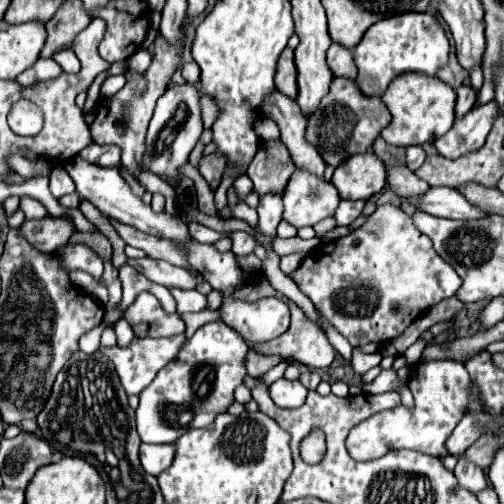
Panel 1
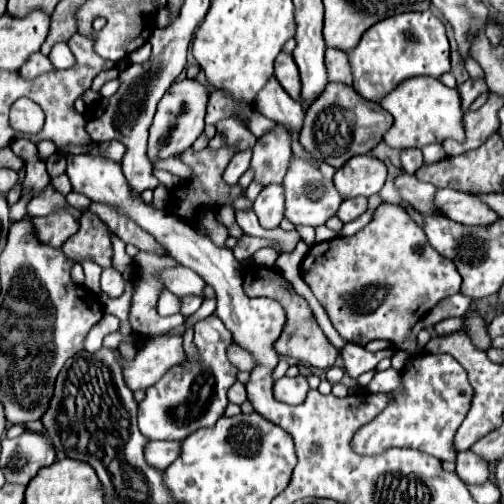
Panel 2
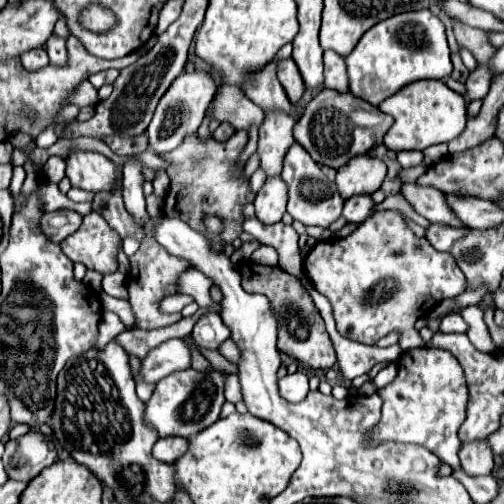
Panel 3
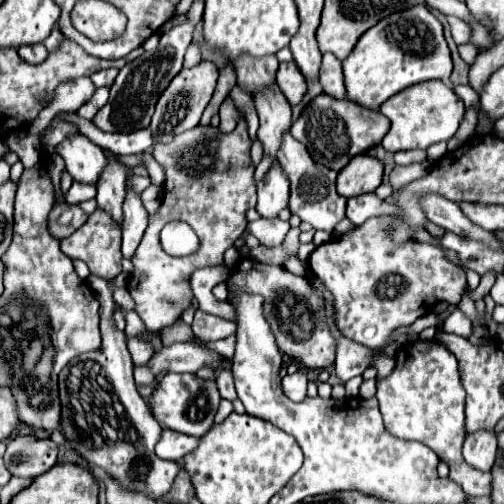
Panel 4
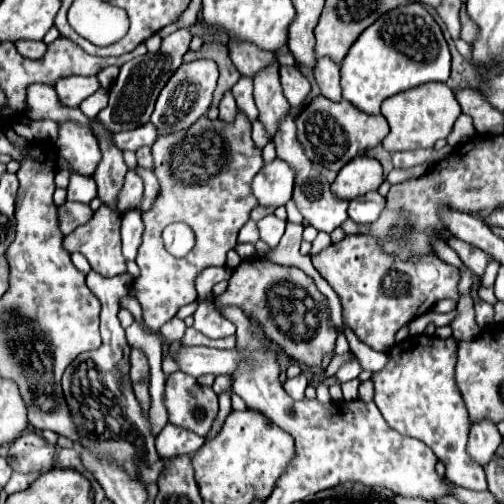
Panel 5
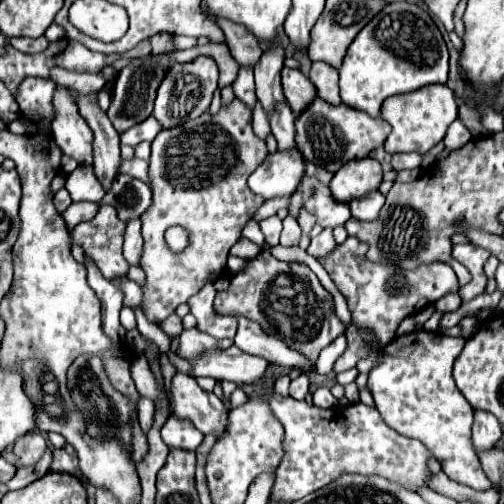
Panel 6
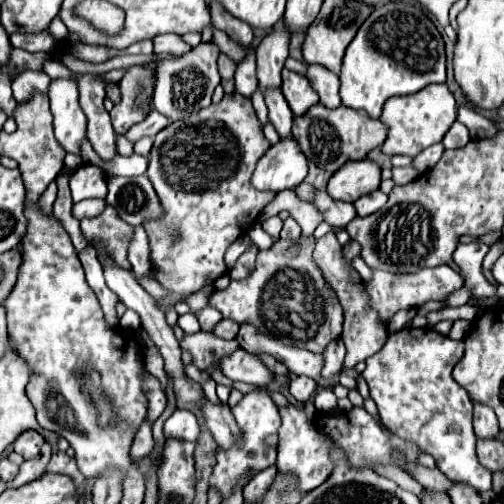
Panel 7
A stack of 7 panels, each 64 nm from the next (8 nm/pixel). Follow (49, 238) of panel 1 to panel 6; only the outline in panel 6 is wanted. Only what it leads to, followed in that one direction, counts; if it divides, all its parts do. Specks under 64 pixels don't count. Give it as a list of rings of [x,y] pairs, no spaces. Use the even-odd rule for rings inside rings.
[[[74,202],[74,204],[64,212],[66,226],[68,226],[68,228],[74,228],[76,224],[80,224],[80,222],[84,222],[84,220],[92,220],[98,210],[100,210],[100,204],[96,204],[96,202]]]

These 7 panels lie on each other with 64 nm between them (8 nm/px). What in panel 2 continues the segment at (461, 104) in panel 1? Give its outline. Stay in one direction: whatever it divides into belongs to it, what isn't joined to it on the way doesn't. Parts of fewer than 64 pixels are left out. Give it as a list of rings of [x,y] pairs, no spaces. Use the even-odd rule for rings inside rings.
[[[468,78],[464,84],[458,86],[460,98],[462,98],[462,110],[468,110],[468,106],[484,92],[488,92],[488,86],[484,78]]]

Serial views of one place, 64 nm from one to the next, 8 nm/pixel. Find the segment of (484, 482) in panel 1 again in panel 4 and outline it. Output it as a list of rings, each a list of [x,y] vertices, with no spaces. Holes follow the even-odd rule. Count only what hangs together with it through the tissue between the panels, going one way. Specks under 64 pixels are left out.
[[[476,430],[472,434],[466,436],[464,442],[464,460],[482,470],[482,472],[490,472],[494,460],[496,460],[496,450],[498,450],[498,440],[496,440],[496,432],[492,430]]]

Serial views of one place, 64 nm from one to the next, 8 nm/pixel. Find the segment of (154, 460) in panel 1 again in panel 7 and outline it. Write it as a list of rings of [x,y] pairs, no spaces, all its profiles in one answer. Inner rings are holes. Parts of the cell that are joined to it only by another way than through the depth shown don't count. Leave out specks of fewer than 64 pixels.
[[[176,410],[164,424],[164,434],[170,438],[180,438],[188,442],[196,442],[198,422],[196,416],[188,410]]]

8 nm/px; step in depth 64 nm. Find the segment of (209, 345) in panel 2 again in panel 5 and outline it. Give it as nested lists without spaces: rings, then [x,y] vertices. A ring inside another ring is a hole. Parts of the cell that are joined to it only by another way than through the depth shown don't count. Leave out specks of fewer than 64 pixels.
[[[210,298],[196,300],[198,308],[194,312],[194,328],[208,338],[226,338],[236,332],[236,326],[226,320],[214,306]],[[174,372],[166,380],[166,408],[170,422],[206,436],[218,416],[218,396],[212,388],[200,386],[196,378]]]

